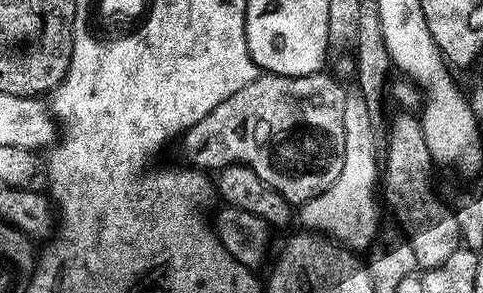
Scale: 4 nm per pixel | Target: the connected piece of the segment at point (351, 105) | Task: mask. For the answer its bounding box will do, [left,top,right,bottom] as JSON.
[299,91,380,250]

